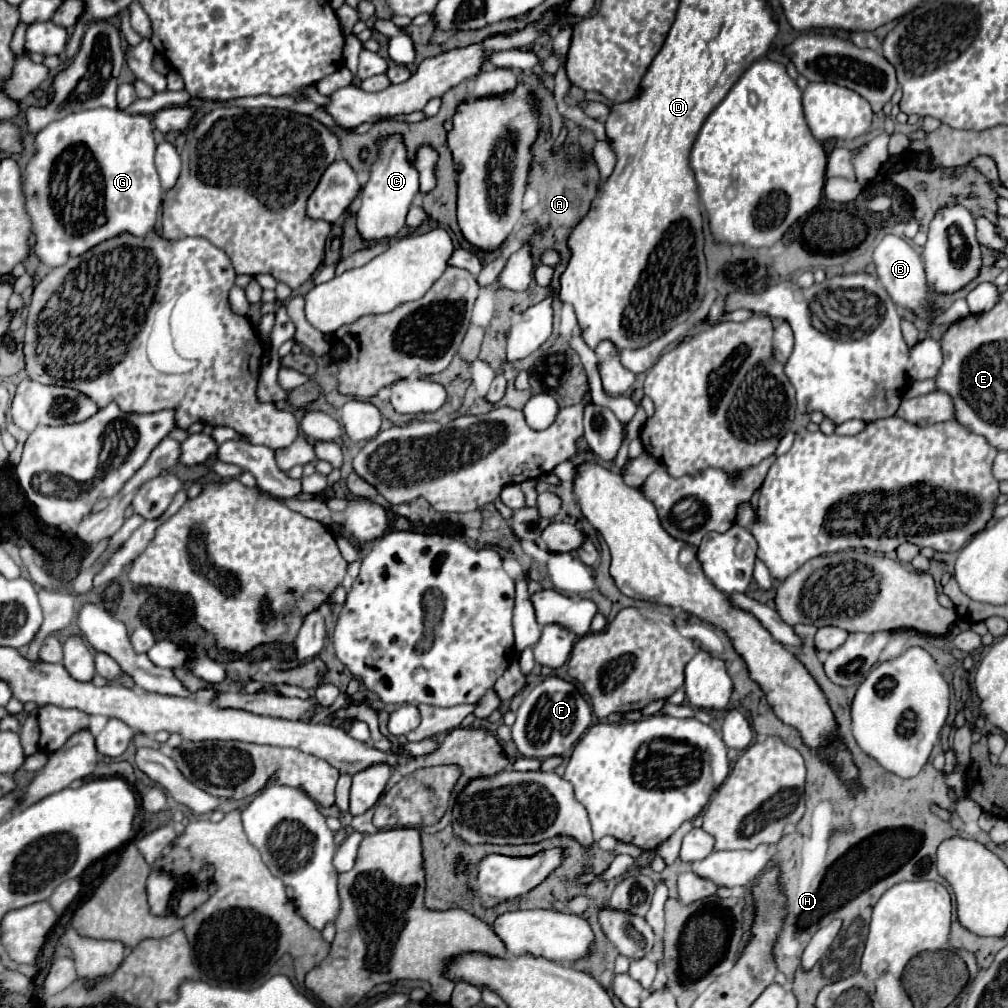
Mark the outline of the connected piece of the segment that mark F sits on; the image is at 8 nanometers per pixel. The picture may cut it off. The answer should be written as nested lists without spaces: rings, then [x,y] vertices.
[[[545,677],[537,687],[533,687],[515,715],[517,719],[511,725],[513,741],[523,757],[535,757],[535,759],[565,755],[567,749],[591,725],[593,719],[591,707],[577,691],[577,687],[559,677]]]

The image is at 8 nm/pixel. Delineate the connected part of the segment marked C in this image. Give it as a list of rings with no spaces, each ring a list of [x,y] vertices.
[[[401,133],[387,135],[379,145],[379,157],[371,163],[369,181],[359,195],[359,211],[357,211],[357,229],[363,239],[383,239],[395,237],[405,225],[407,211],[413,199],[419,195],[419,171],[407,157],[407,147]]]

